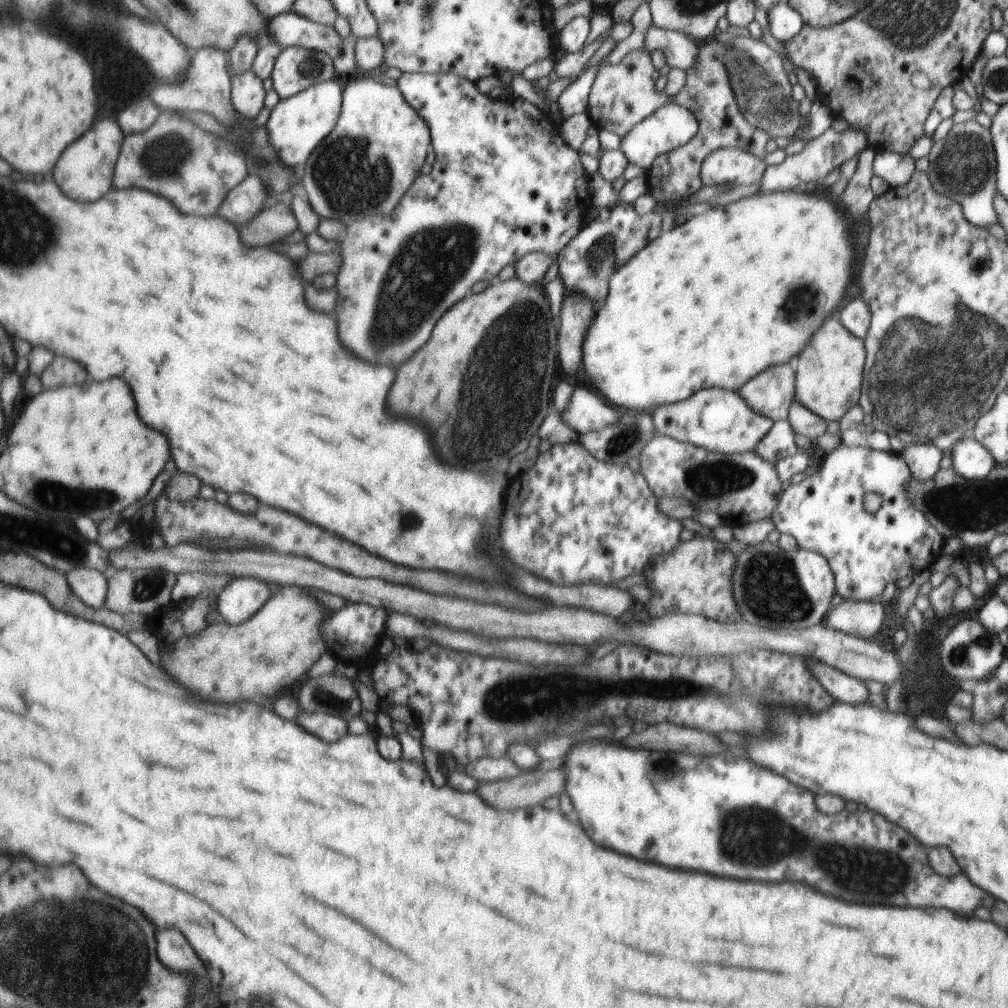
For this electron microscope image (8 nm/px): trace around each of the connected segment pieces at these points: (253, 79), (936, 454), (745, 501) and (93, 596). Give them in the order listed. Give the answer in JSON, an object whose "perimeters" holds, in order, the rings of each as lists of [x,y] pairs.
{"perimeters":[[[[252,70],[235,76],[233,81],[234,106],[246,120],[254,120],[267,104],[264,79]]],[[[918,441],[907,443],[901,453],[912,470],[911,476],[914,480],[921,481],[930,480],[939,473],[943,455],[943,450],[936,448],[934,444]]],[[[657,432],[637,457],[640,473],[657,498],[683,498],[697,511],[718,514],[728,526],[770,519],[784,494],[785,483],[777,474],[777,464],[754,452],[723,455]]],[[[76,568],[69,572],[68,577],[76,596],[88,606],[97,609],[107,606],[110,577],[104,572],[94,568]]]]}

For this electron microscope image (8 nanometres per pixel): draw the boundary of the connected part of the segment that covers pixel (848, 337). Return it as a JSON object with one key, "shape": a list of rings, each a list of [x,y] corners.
{"shape":[[[837,318],[822,324],[822,330],[818,330],[800,354],[795,372],[796,402],[820,416],[824,422],[840,421],[854,404],[858,404],[864,360],[868,360],[866,351],[862,339],[854,336]]]}

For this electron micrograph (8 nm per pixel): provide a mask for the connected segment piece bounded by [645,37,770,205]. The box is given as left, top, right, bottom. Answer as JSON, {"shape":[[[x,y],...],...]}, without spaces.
{"shape":[[[715,37],[714,40],[700,41],[698,46],[700,46],[698,58],[696,58],[694,66],[690,70],[686,70],[684,88],[672,98],[674,104],[686,107],[696,117],[696,136],[690,142],[668,151],[662,158],[656,158],[656,162],[662,160],[660,172],[656,170],[656,164],[654,164],[652,170],[645,174],[648,192],[652,190],[653,181],[658,180],[660,192],[656,192],[654,196],[665,205],[672,205],[675,201],[690,200],[690,196],[694,196],[704,186],[700,176],[700,165],[714,151],[720,150],[723,147],[736,147],[749,151],[750,138],[752,138],[752,153],[754,156],[763,158],[767,154],[766,143],[770,135],[760,129],[760,127],[752,126],[750,128],[750,122],[740,114],[736,98],[734,98],[734,92],[730,88],[730,82],[728,82],[724,64],[722,64],[722,60],[724,60],[730,45],[722,44]]]}

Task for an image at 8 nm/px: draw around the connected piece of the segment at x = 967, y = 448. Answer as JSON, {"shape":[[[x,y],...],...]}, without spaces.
{"shape":[[[973,436],[957,441],[951,457],[956,474],[971,481],[986,478],[996,465],[988,449]]]}

